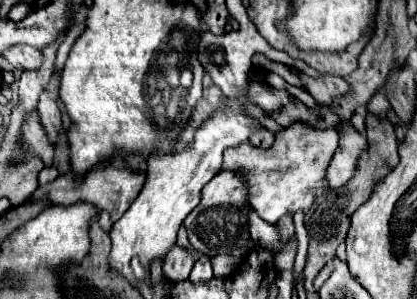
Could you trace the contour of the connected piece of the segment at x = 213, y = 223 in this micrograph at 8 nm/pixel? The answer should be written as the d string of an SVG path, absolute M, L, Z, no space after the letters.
M233 171L217 173L203 189L199 205L185 217L183 225L189 235L189 243L195 251L215 257L215 255L229 255L233 249L247 245L249 241L249 225L247 225L247 185L245 181Z

